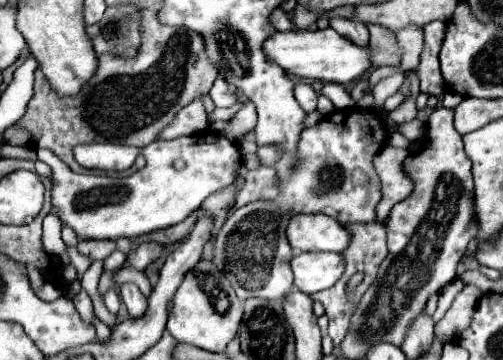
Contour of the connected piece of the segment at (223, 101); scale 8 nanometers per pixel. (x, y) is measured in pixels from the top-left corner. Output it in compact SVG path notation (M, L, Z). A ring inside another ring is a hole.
M218 75L218 79L214 81L214 85L212 85L208 95L212 97L216 107L230 107L230 105L236 103L234 95L230 93L230 85L228 85L228 81L222 75Z

